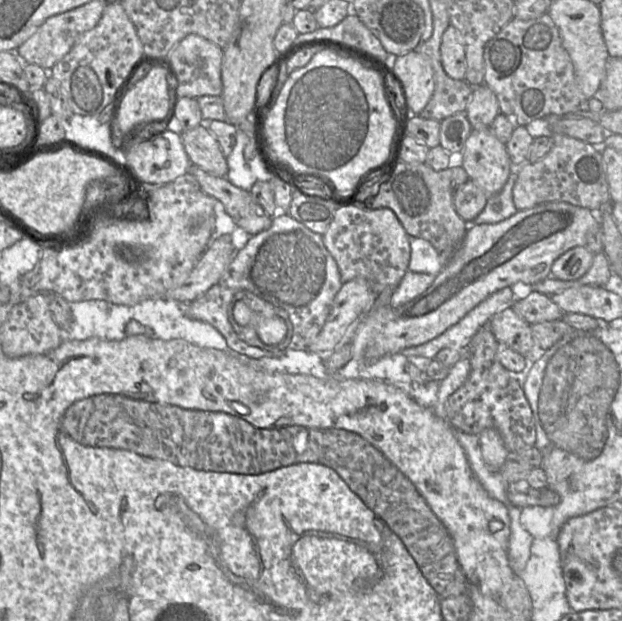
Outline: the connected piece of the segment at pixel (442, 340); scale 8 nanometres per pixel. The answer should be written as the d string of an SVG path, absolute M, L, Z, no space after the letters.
M505 287L488 296L459 322L448 328L444 333L417 348L405 348L401 353L405 356L422 356L433 359L444 348L465 351L473 335L482 327L487 326L490 319L501 309L512 304L505 304L513 292Z

